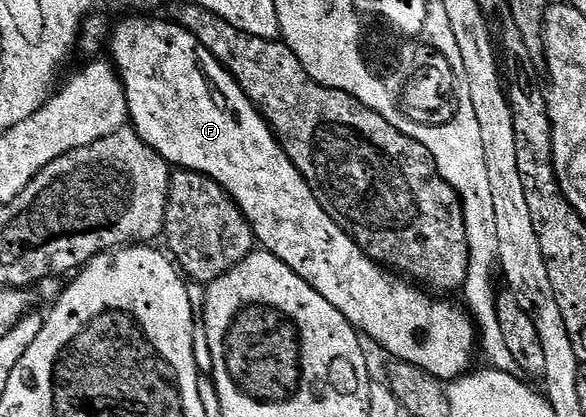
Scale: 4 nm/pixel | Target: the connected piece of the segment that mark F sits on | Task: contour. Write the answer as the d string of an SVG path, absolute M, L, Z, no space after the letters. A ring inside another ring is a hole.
M161 17L121 18L119 20L120 24L118 24L117 27L115 24L114 30L110 35L110 51L112 47L113 55L111 58L114 60L115 66L120 72L120 80L124 82L130 126L132 130L138 133L138 137L142 137L142 141L146 141L146 145L150 145L150 149L157 151L173 168L183 169L185 171L197 171L206 177L210 177L214 181L218 181L218 185L222 185L222 189L226 189L226 193L230 193L232 200L240 206L242 213L247 217L248 223L252 227L252 232L256 235L257 244L259 244L263 250L278 256L286 265L290 265L290 269L294 269L298 273L298 277L305 279L319 295L326 297L326 301L330 301L330 305L334 305L334 309L341 311L361 336L367 337L367 335L369 335L382 350L389 351L389 353L392 354L391 358L393 360L409 363L410 365L418 365L418 369L426 369L426 373L430 373L434 377L445 381L458 379L461 375L469 374L470 368L473 366L473 364L471 365L472 354L477 354L478 351L478 328L476 324L473 323L472 316L468 314L467 310L465 310L463 306L451 307L451 305L444 300L447 298L433 297L427 290L413 285L407 278L401 277L399 274L381 267L380 264L372 260L370 256L328 216L326 209L322 209L322 205L318 201L318 197L310 189L306 177L302 177L302 173L298 173L298 169L292 164L290 157L284 151L284 146L282 146L280 140L277 139L276 133L272 129L272 124L264 118L263 113L260 112L260 108L257 107L256 104L252 102L250 96L244 92L244 88L240 86L239 81L212 56L210 49L206 49L206 45L202 45L202 41L198 41L198 37L194 37L194 33L190 33L185 27L180 26L180 24L175 21L169 21L169 23L167 23L166 20L160 18Z

